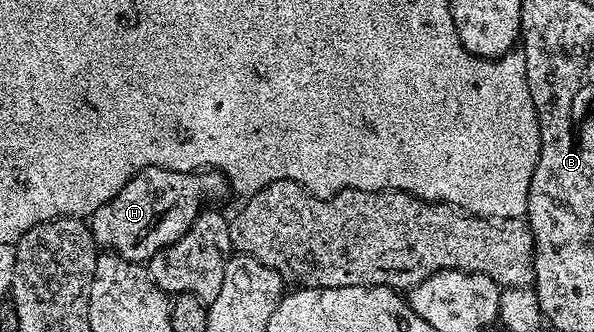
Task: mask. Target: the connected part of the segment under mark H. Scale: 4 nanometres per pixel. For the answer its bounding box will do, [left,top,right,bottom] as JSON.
[90,167,229,265]

